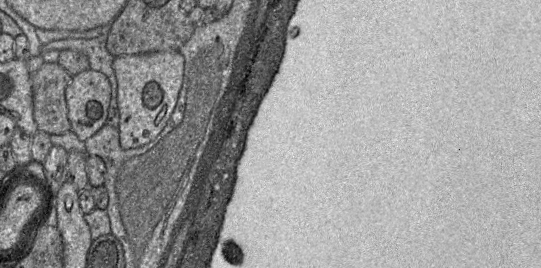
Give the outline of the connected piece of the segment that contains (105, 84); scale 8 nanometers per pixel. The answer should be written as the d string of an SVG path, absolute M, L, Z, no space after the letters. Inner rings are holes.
M92 69L73 76L65 89L67 115L73 131L85 141L105 123L111 101L111 85L103 73Z

